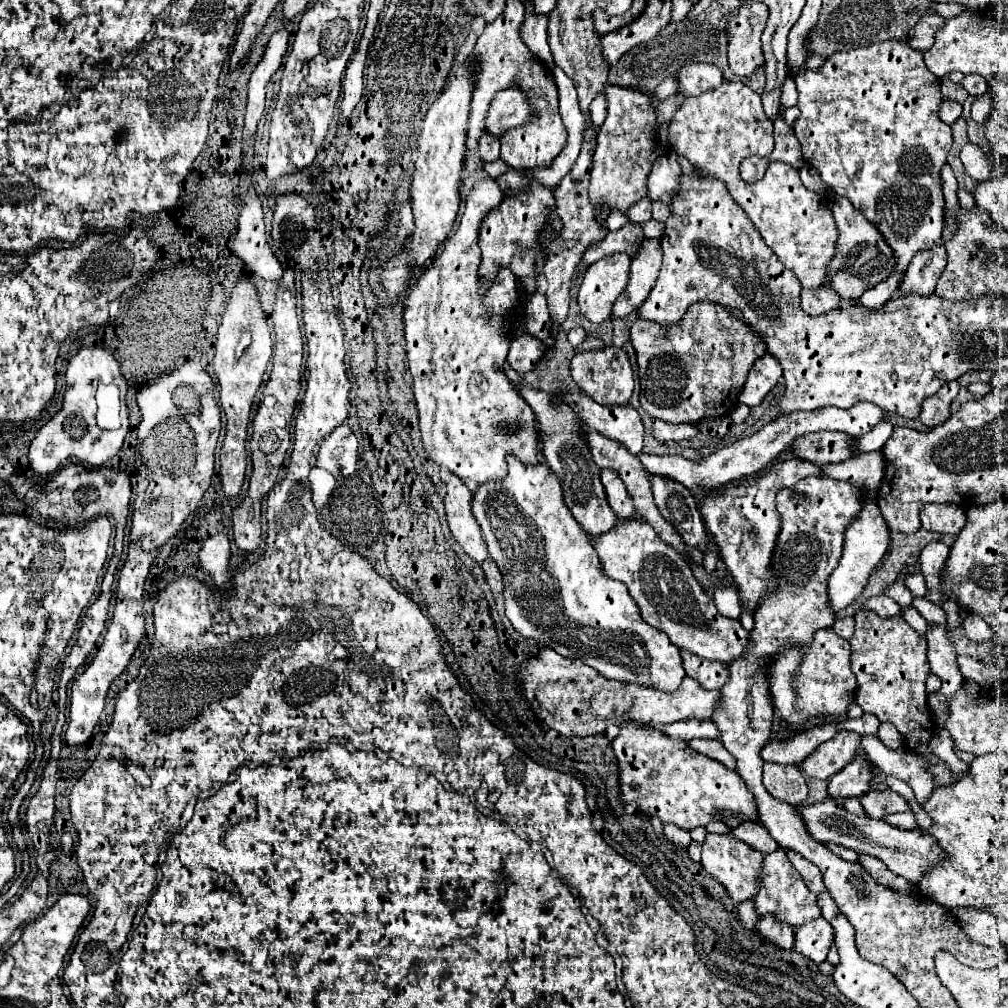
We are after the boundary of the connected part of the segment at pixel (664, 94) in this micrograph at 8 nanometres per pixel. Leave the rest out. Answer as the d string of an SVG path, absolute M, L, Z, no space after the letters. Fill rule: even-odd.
M667 77L667 79L653 91L653 95L655 95L657 99L667 99L667 97L671 97L675 91L677 91L677 79L675 79L675 77Z

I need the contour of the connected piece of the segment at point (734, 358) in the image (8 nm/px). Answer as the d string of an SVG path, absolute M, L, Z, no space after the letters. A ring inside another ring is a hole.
M693 303L683 319L669 329L647 319L637 319L629 331L637 353L641 379L641 407L649 417L667 423L695 425L707 417L729 415L737 407L737 395L751 365L763 357L765 343L735 319L723 305Z

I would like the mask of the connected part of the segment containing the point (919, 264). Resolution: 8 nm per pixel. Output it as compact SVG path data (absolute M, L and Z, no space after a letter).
M935 245L927 251L919 251L911 259L899 291L905 295L909 295L909 293L931 295L945 265L947 265L947 253L945 253L943 245Z

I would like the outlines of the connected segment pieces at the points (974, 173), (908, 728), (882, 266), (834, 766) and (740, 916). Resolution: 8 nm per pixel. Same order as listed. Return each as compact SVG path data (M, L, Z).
M967 143L963 149L961 149L961 163L965 165L965 171L975 179L975 181L987 181L991 179L991 169L993 169L993 163L987 155L983 155L983 151L973 145L973 143Z
M859 611L855 615L855 633L851 637L851 671L857 677L857 703L863 707L865 713L873 713L879 721L891 721L897 731L903 735L903 743L909 751L913 751L919 757L925 757L929 761L929 773L933 775L935 787L949 787L957 781L953 771L945 761L941 761L937 755L929 751L929 741L933 733L937 731L933 727L931 715L929 715L929 705L927 705L927 691L925 691L925 681L929 675L927 667L927 643L925 639L911 629L905 619L883 619L871 611Z
M835 197L831 201L831 211L839 229L839 241L837 253L829 265L829 283L843 299L857 301L867 289L875 287L879 281L887 279L887 275L895 271L895 255L891 247L887 247L883 235L879 235L879 229L869 219L865 219L865 215L847 199Z
M839 731L833 739L821 743L799 767L813 779L829 779L855 759L855 749L861 745L861 735Z
M743 901L743 903L739 903L735 909L737 909L737 917L735 917L735 919L751 933L751 931L755 929L755 923L757 923L753 901Z

